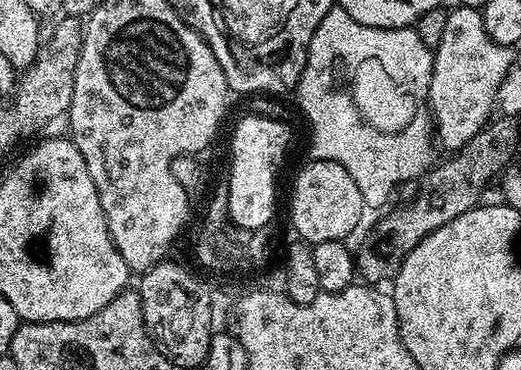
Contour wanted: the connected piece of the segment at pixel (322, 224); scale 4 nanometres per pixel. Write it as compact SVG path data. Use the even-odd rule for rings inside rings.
M312 159L297 173L292 183L292 227L303 242L315 245L322 241L347 240L364 214L362 193L358 185L354 185L354 177L350 177L342 165Z

